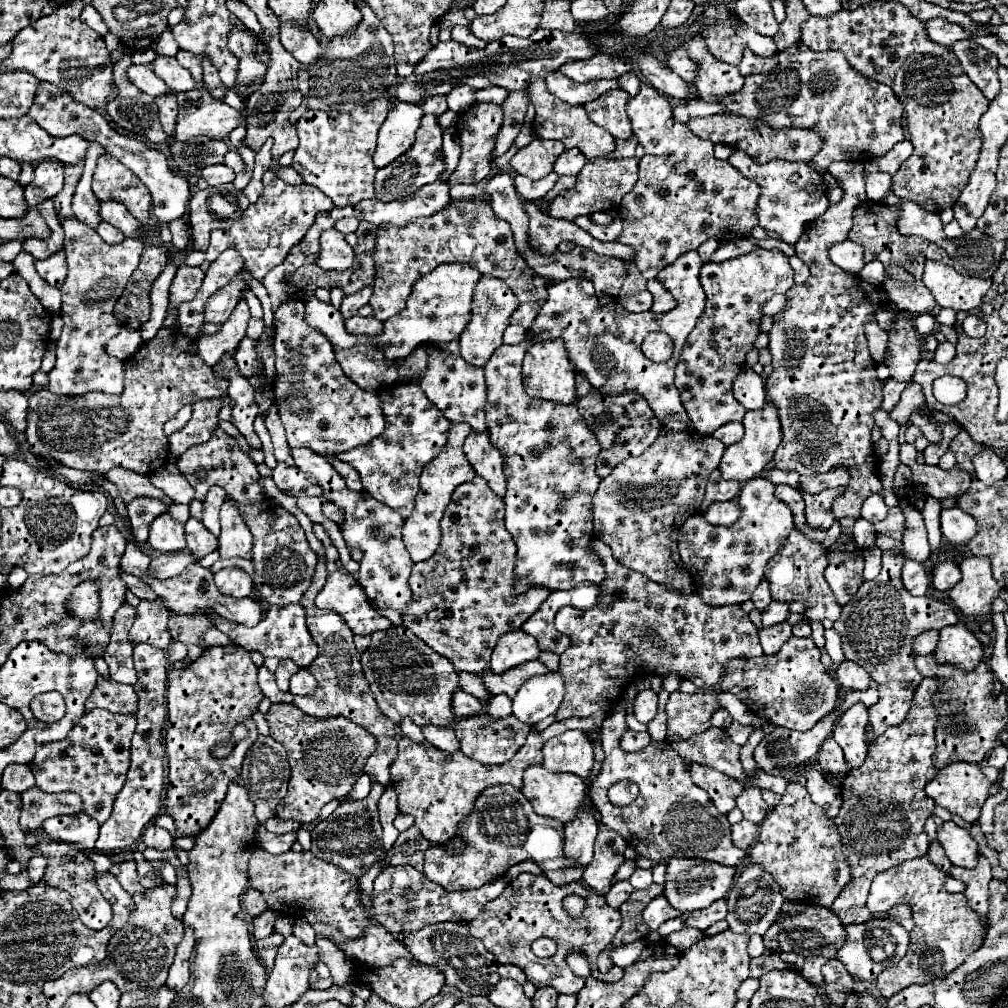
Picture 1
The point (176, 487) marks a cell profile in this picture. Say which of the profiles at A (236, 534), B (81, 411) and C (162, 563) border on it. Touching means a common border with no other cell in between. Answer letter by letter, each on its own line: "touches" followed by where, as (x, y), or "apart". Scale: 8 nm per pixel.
A: apart
B: touches (158, 468)
C: apart

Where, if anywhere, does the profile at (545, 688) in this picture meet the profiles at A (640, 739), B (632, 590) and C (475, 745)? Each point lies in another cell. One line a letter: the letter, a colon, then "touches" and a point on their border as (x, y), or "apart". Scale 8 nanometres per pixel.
A: apart
B: touches (564, 690)
C: touches (522, 721)

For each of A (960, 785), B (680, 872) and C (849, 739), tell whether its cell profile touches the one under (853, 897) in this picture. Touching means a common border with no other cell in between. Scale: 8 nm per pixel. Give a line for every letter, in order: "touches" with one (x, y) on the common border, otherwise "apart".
A: touches (926, 792)
B: apart
C: touches (864, 758)

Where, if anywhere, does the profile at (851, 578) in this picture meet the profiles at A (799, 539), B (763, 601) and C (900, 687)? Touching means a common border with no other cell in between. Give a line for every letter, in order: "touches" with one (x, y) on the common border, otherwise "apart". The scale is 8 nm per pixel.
A: touches (828, 584)
B: apart
C: touches (854, 594)

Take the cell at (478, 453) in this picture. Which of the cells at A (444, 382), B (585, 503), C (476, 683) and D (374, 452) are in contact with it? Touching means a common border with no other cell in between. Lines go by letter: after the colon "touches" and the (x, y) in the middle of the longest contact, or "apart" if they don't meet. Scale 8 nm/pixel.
A: touches (478, 430)
B: touches (502, 457)
C: apart
D: apart

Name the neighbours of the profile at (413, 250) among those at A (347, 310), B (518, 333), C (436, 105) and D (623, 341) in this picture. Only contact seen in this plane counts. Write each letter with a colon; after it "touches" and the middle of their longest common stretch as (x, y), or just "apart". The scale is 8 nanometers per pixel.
A: touches (371, 293)
B: touches (521, 326)
C: apart
D: touches (540, 308)

